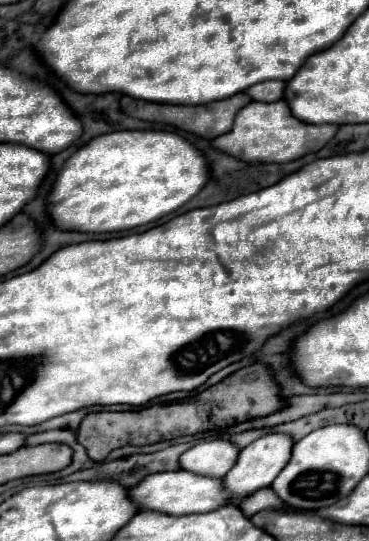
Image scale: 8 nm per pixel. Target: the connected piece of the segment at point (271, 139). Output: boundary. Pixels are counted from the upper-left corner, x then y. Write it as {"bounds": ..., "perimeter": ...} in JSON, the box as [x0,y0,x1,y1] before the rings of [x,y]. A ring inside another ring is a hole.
{"bounds":[213,101,339,163],"perimeter":[[[251,101],[237,113],[235,125],[229,133],[217,137],[213,141],[215,147],[231,153],[237,159],[243,161],[267,161],[267,163],[287,163],[301,159],[307,153],[319,151],[325,147],[337,133],[339,125],[311,125],[305,121],[299,121],[293,117],[287,101],[275,101],[275,103],[263,103],[263,101]]]}

